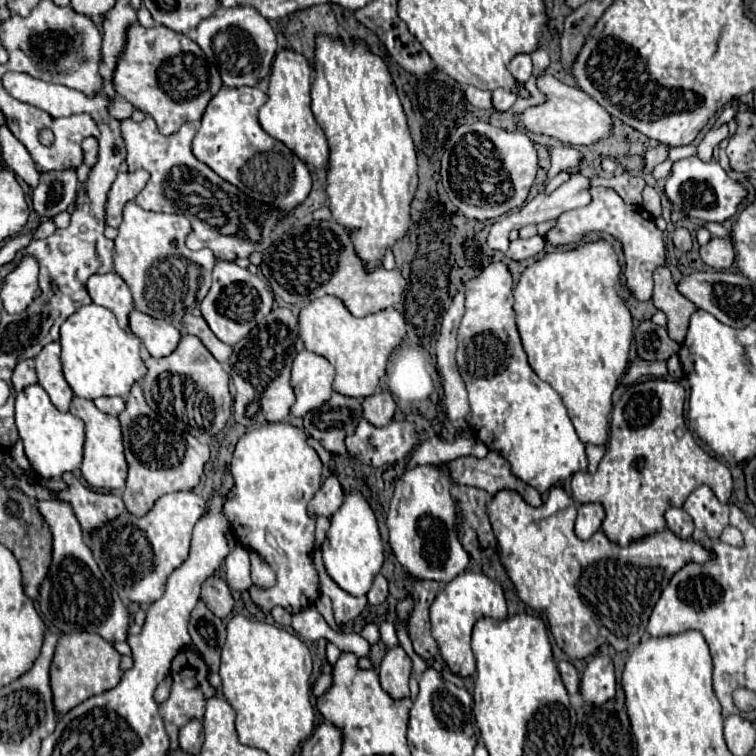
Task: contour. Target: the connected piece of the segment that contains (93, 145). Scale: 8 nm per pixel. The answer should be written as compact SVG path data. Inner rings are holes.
M87 138L85 142L83 142L83 152L85 152L85 164L91 168L95 162L97 162L97 150L99 150L99 146L97 146L97 140L95 138Z

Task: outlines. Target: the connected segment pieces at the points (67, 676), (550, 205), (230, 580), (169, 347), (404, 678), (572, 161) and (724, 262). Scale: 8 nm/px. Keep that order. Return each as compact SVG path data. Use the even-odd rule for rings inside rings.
M73 632L63 634L59 638L55 658L51 664L51 688L53 688L53 702L59 714L65 714L85 702L91 696L97 696L105 690L111 690L121 680L119 670L121 654L113 648L111 642L99 638L99 634L89 632Z
M571 172L571 178L559 186L553 194L537 194L531 202L527 202L517 212L497 220L487 236L487 242L509 242L511 230L521 230L527 224L541 224L545 220L559 218L563 212L587 206L591 202L589 194L591 180L579 172Z
M229 538L229 544L233 546L233 550L229 552L227 560L225 560L225 568L227 568L227 584L229 588L237 590L237 592L245 592L251 588L251 576L249 576L249 554L243 546L235 544Z
M139 310L131 312L129 326L153 358L163 358L171 354L181 340L181 332L173 324L169 324L167 320L157 320Z
M401 646L389 648L381 662L381 686L393 698L409 698L409 676L411 676L411 658Z
M557 146L551 148L551 170L547 174L547 180L553 178L559 172L571 172L579 166L583 160L583 154L571 146Z
M711 238L707 246L701 246L701 258L715 270L727 270L735 262L735 248L731 238Z

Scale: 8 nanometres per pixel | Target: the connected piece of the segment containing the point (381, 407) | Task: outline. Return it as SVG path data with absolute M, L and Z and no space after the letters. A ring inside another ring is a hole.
M379 390L365 398L363 402L365 420L373 426L387 426L395 414L395 400L387 390Z

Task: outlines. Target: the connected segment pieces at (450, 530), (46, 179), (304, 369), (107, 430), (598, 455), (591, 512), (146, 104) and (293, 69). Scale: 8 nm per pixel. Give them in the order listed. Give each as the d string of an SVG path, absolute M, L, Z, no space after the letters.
M433 464L415 466L395 482L395 494L387 514L389 544L395 558L415 578L451 582L469 564L469 556L457 538L455 502L449 494L451 484L453 478L447 468Z
M75 170L47 172L41 174L39 186L33 190L33 210L41 218L53 218L77 196L77 174Z
M309 350L297 354L291 370L291 386L295 390L297 402L291 406L291 414L305 416L327 402L333 392L333 376L335 372L331 372L331 364L323 356Z
M75 396L71 400L73 416L79 416L85 422L85 458L81 464L81 474L89 482L89 486L97 490L123 490L127 480L127 462L123 454L123 440L121 440L121 426L115 416L103 414L91 400Z
M587 444L587 458L589 458L589 472L595 472L597 470L597 464L599 460L603 458L605 454L605 448L607 446L595 446L595 444Z
M581 504L577 508L575 534L581 540L589 540L601 528L603 518L605 518L605 510L601 504Z
M137 22L127 28L125 46L113 70L113 88L135 110L149 114L161 134L175 134L181 124L201 120L209 100L221 86L223 82L215 64L207 62L203 50L187 36L165 26L143 28Z
M281 50L275 56L269 80L269 100L259 110L259 124L263 130L283 142L299 160L303 160L311 170L327 170L329 166L329 148L327 138L321 126L315 122L311 112L311 66L303 54L293 50Z

